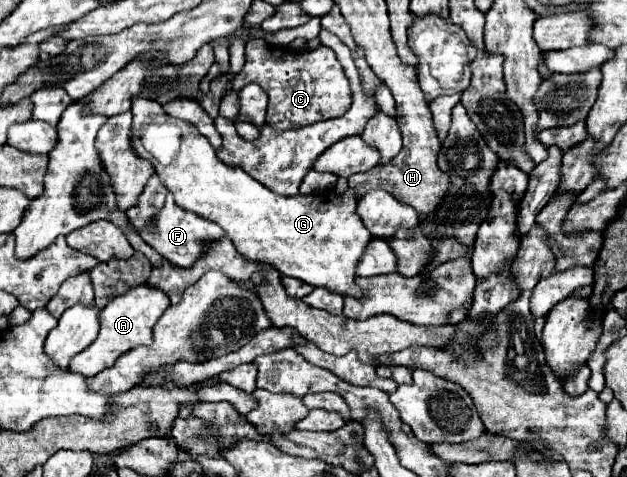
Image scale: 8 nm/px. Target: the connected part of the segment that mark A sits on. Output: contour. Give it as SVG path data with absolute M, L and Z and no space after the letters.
M147 285L129 289L125 295L115 297L101 311L99 337L87 349L77 353L77 357L73 357L73 361L69 363L69 371L83 373L85 377L95 377L97 373L113 367L117 357L123 355L125 351L129 351L129 349L133 349L137 345L151 343L153 341L153 327L161 319L161 315L165 313L167 307L169 307L169 297L165 297L163 291L147 287Z

